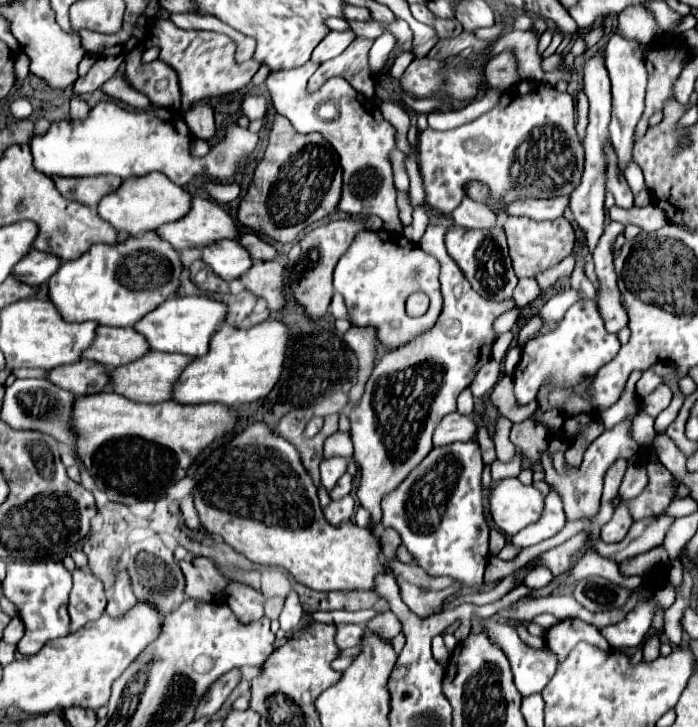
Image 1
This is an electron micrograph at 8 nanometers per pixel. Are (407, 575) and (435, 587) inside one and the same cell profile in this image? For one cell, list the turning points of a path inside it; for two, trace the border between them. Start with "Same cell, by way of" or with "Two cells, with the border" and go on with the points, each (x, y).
Same cell, by way of (421, 580)

